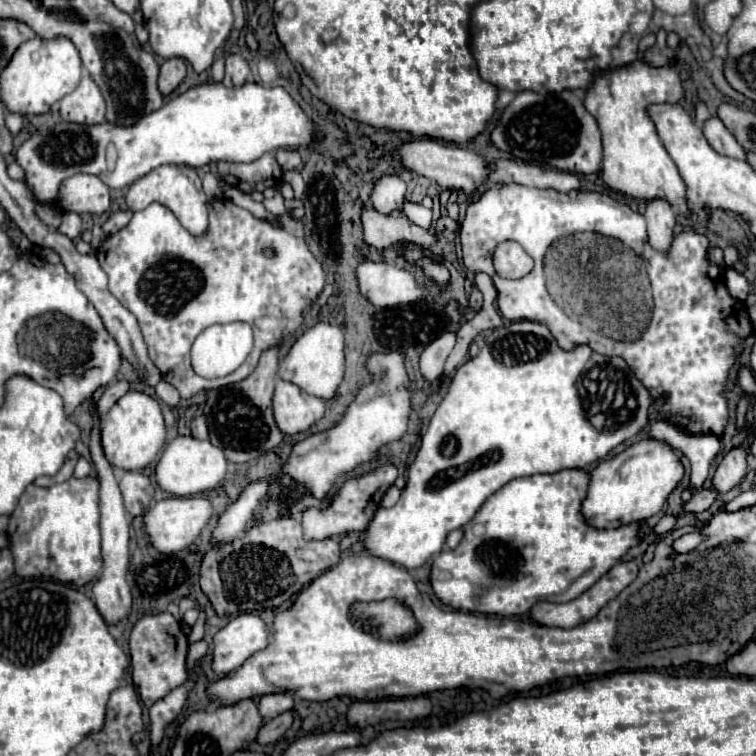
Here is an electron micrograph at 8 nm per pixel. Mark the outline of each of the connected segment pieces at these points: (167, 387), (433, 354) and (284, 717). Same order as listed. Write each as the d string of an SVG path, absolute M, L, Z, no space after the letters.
M162 379L154 389L156 389L156 395L158 395L164 403L168 403L170 407L176 407L176 405L178 405L180 397L178 397L178 391L176 391L174 385L170 385L170 383L166 383L166 381Z
M444 333L424 349L424 353L420 355L420 375L426 383L438 381L454 343L456 343L456 335Z
M286 711L286 713L280 713L278 717L270 719L268 723L264 723L258 731L258 743L260 745L270 745L270 743L276 743L292 725L292 719L294 719L294 713L292 711Z

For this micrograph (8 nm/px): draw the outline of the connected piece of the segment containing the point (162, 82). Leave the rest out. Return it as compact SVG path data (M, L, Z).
M166 59L160 67L160 79L158 79L158 87L162 95L170 95L186 77L186 61L184 59Z

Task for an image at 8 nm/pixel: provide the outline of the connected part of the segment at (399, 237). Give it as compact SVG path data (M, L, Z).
M370 203L362 207L362 227L364 241L376 249L394 247L398 243L416 243L422 249L430 249L436 241L434 233L410 223L402 211L382 215L380 211L374 211Z

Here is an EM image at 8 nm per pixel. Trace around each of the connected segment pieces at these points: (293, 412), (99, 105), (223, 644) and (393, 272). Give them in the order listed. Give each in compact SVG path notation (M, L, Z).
M278 381L272 398L276 425L286 435L306 431L324 415L324 399L306 395L300 387L288 381Z
M84 75L78 87L60 99L60 117L68 123L98 125L104 121L106 103L98 85Z
M258 615L234 617L212 639L212 669L218 675L236 671L250 655L268 645L268 631Z
M364 261L356 275L362 295L381 309L420 302L424 293L424 283L418 285L410 271L388 263Z

